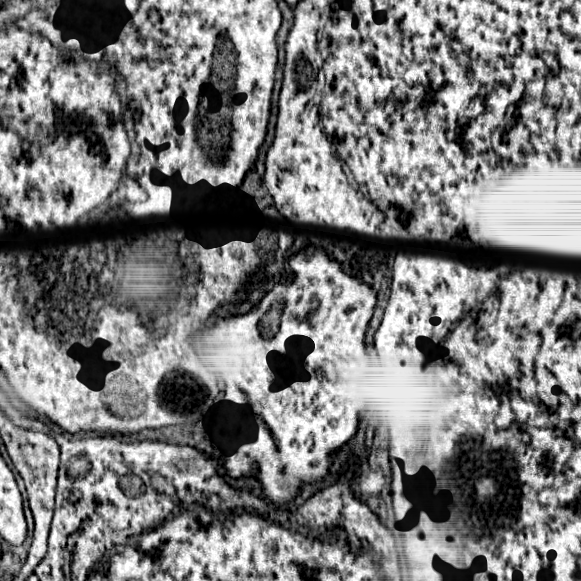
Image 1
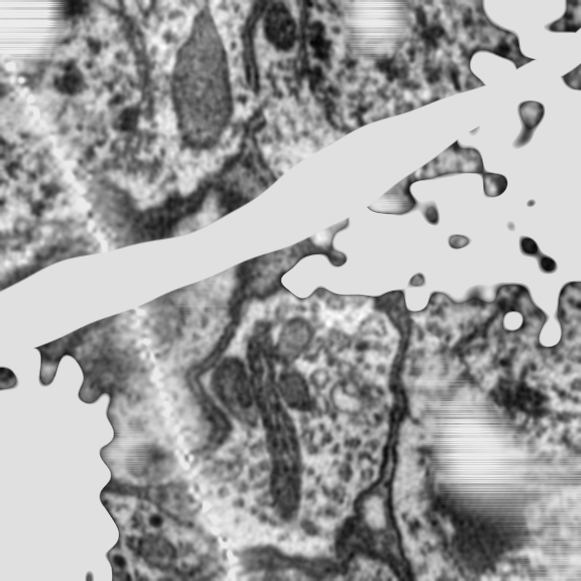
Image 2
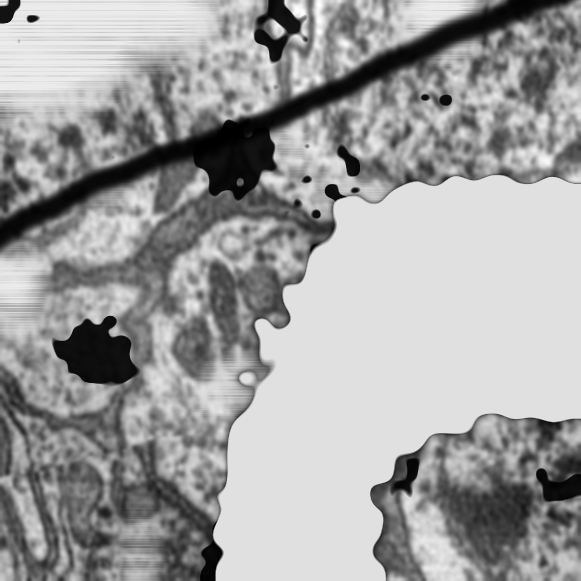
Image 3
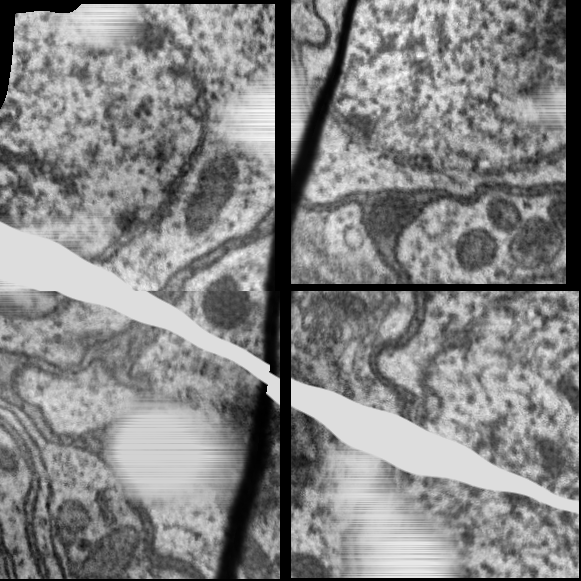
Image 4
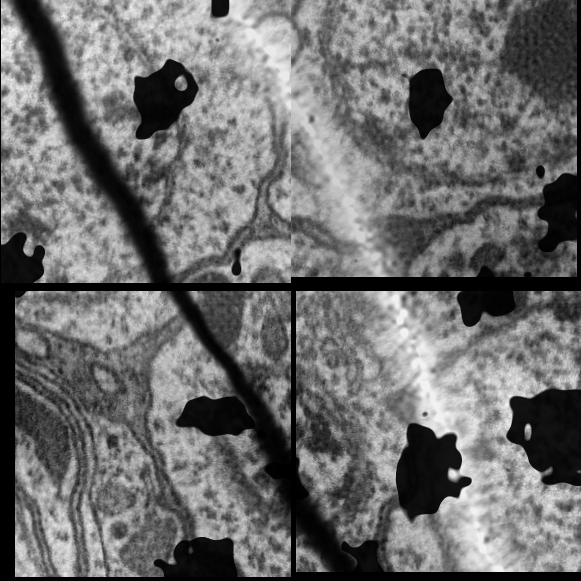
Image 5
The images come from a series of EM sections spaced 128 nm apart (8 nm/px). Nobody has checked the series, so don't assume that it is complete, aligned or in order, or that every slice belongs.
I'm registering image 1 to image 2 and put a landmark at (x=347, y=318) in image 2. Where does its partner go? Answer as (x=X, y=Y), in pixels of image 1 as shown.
(x=334, y=274)

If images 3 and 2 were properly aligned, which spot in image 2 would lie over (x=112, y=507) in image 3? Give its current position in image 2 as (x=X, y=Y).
(x=125, y=561)

